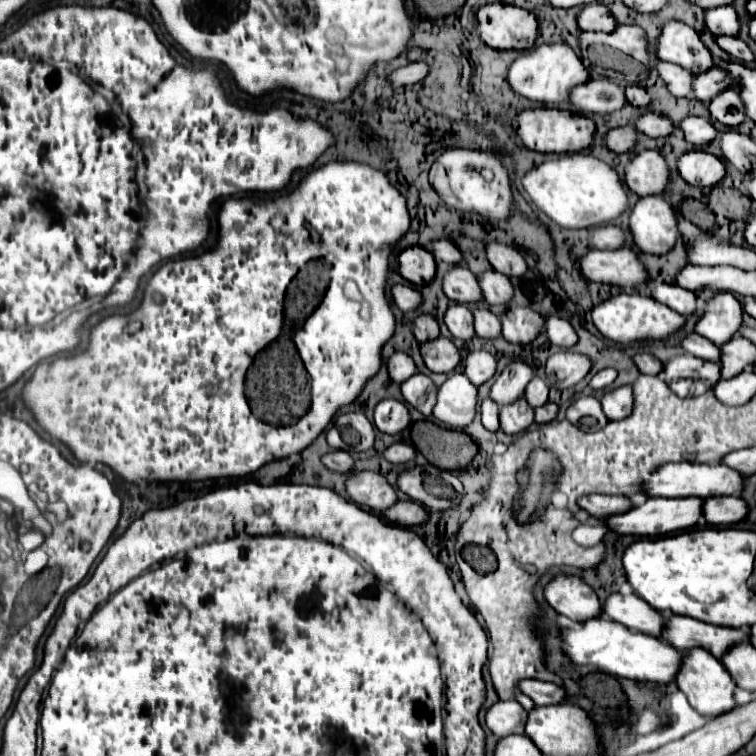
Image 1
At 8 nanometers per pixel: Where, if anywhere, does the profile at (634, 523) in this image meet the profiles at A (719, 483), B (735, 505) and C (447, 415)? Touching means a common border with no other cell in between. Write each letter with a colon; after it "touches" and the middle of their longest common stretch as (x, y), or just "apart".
A: touches (675, 498)
B: touches (702, 507)
C: apart

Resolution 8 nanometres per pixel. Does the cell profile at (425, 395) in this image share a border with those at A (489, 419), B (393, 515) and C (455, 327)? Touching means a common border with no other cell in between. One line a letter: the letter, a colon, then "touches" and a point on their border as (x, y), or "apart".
A: apart
B: apart
C: apart

